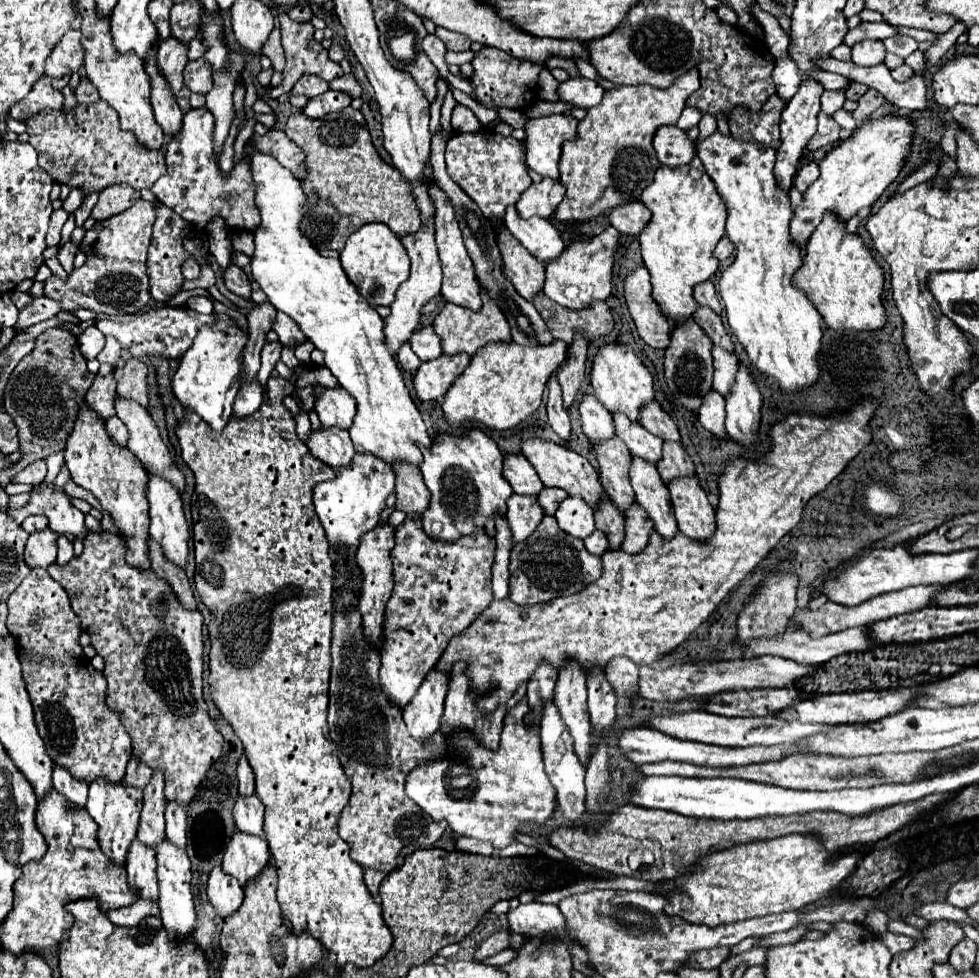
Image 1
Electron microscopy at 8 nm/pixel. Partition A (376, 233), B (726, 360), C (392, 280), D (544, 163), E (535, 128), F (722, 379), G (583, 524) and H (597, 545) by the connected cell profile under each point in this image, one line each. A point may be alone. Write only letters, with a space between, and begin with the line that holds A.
A C
B F
D E
G
H

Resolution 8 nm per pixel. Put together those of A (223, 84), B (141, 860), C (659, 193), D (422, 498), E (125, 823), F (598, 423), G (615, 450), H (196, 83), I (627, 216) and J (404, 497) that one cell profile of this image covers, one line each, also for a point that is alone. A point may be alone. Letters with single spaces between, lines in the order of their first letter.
A
B
C
D J
E
F
G
H
I

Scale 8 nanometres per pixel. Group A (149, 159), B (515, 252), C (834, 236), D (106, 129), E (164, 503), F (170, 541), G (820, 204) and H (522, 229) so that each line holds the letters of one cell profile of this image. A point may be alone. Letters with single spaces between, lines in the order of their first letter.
A D
B
C
E F
G
H

